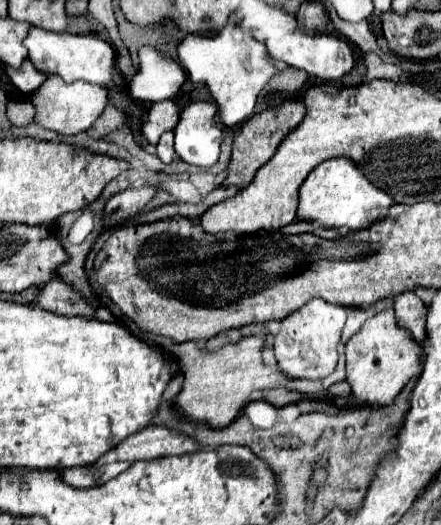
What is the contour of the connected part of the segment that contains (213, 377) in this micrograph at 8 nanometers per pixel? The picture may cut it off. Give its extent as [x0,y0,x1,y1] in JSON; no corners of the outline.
[146,327,322,429]

